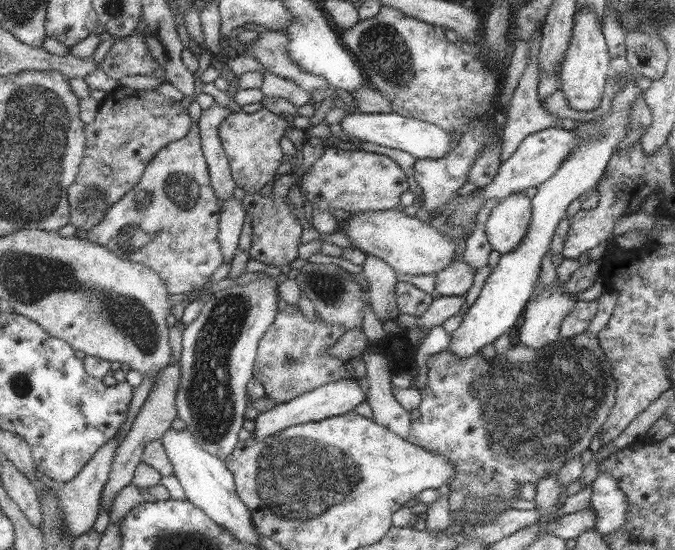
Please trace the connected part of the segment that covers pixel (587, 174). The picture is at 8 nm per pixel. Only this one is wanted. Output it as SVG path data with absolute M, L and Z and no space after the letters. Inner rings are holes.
M633 70L615 74L615 77L620 78L624 86L622 91L616 93L612 101L612 113L607 117L597 115L586 122L576 121L577 127L573 128L573 131L579 134L579 146L572 154L569 154L562 166L553 173L552 178L537 187L538 192L531 198L532 218L524 241L520 243L516 251L502 255L498 266L486 280L478 300L464 314L459 327L450 334L451 339L447 351L456 354L458 358L464 360L464 358L476 356L476 353L480 354L481 348L486 344L510 332L534 294L534 287L542 266L541 261L550 250L552 235L567 215L566 208L580 194L595 188L599 180L603 178L617 144L628 134L627 124L631 117L629 116L631 102L642 97L644 92L634 85L634 79L638 75Z

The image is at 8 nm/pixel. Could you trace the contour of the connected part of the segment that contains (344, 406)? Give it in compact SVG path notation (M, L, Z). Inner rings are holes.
M350 378L325 384L288 402L282 402L277 407L274 407L274 409L269 409L264 413L260 412L255 418L256 425L252 437L257 441L261 441L271 434L291 426L296 426L297 424L306 424L310 421L318 422L319 420L346 414L347 412L354 411L359 404L366 400L365 398L367 396L362 391L357 379Z

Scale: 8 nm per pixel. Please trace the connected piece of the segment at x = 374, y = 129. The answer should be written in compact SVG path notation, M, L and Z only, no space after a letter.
M356 111L344 114L338 123L345 134L349 134L350 138L358 138L358 140L365 140L372 142L372 144L404 150L417 159L437 159L446 155L450 150L451 135L443 128L417 118L400 116L394 112L364 114Z

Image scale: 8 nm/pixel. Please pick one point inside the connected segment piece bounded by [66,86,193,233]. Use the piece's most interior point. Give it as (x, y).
(130, 128)

